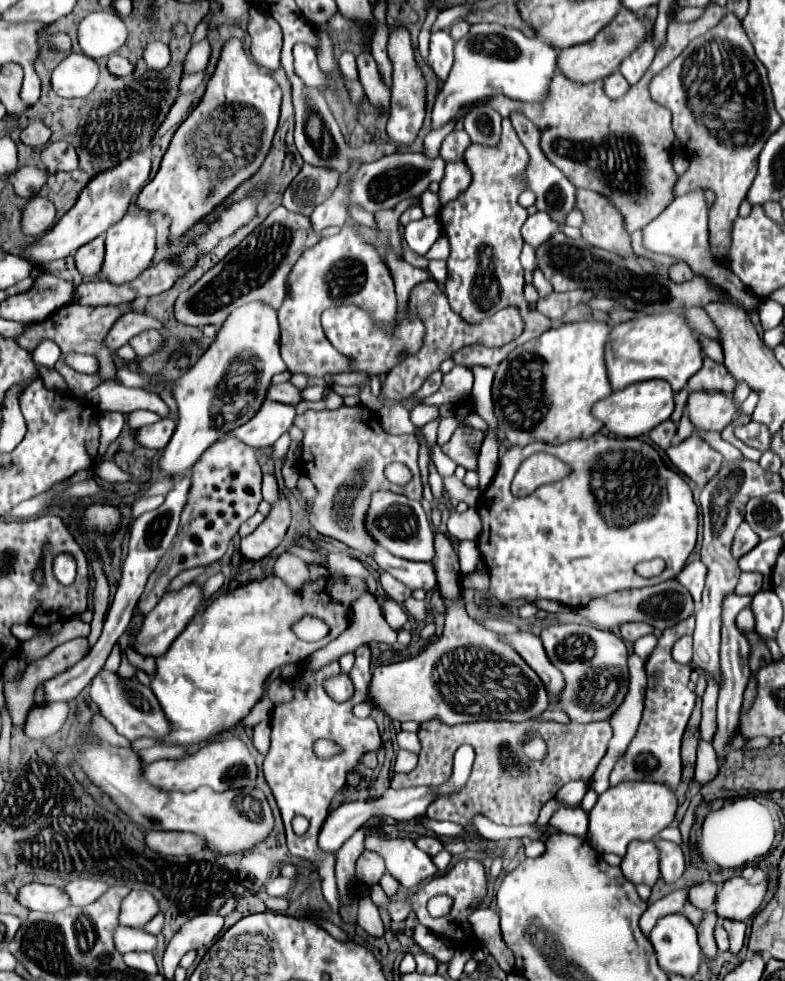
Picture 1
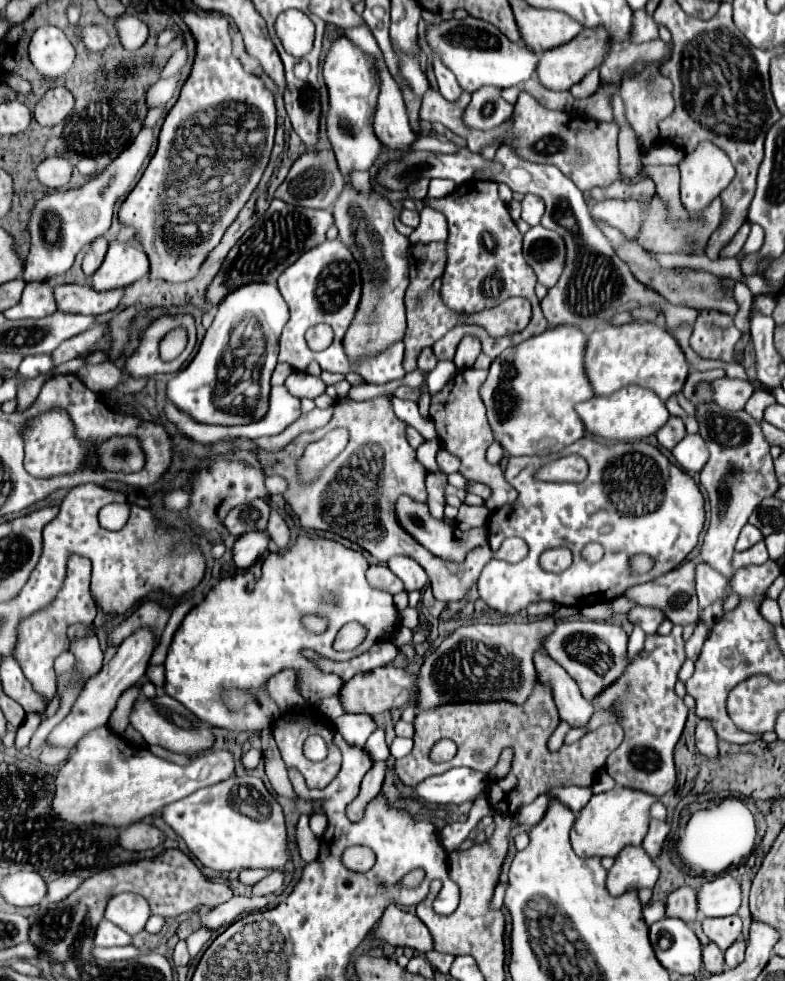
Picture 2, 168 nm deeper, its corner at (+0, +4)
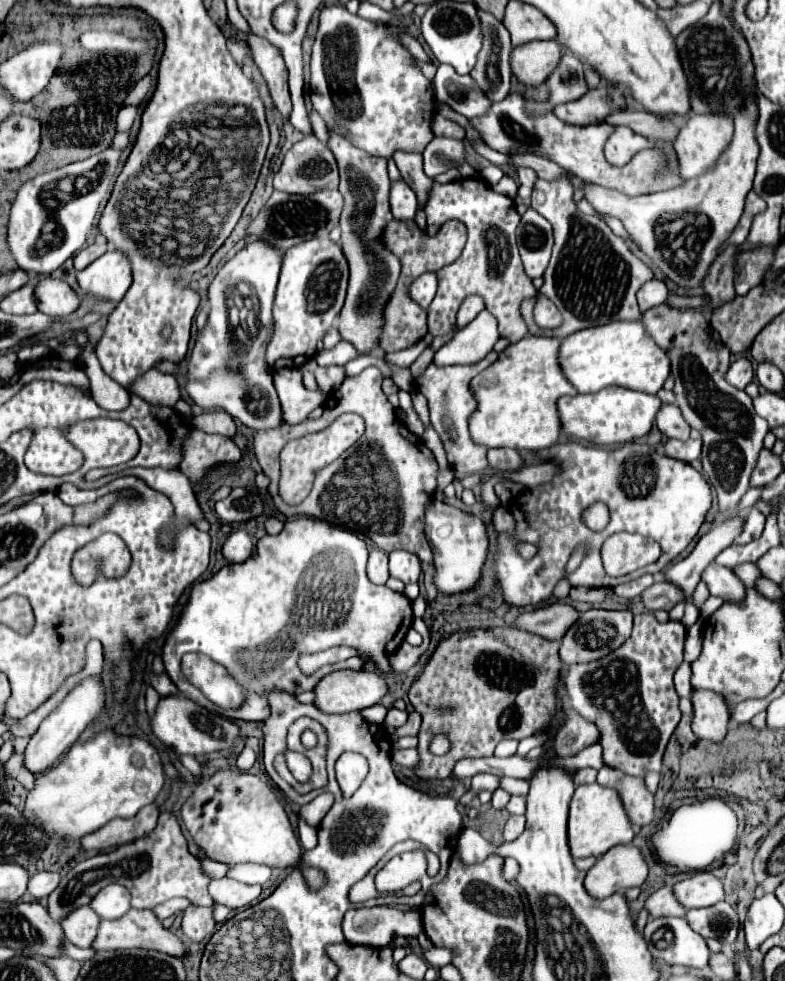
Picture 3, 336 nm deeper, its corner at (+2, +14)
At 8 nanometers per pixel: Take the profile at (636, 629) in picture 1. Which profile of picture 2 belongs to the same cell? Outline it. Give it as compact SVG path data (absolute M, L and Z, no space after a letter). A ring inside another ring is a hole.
M633 608L627 616L627 620L633 626L639 626L645 634L655 634L663 618L663 612L655 612L655 608Z

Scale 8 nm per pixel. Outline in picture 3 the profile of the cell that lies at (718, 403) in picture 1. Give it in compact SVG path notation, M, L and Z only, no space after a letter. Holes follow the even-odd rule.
M739 358L731 364L729 372L727 372L727 380L737 386L739 390L745 388L751 380L753 380L753 362L749 358Z

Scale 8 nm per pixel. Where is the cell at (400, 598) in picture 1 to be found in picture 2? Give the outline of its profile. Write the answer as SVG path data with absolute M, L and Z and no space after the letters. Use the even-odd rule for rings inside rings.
M371 564L367 570L367 578L375 588L381 588L389 594L397 594L405 590L403 582L385 564Z

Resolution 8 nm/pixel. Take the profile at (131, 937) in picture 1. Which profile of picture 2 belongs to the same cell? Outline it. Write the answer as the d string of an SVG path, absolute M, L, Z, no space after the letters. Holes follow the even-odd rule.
M101 920L97 934L95 934L95 944L97 946L127 946L133 942L133 936L121 930L119 926L111 924L109 920Z

